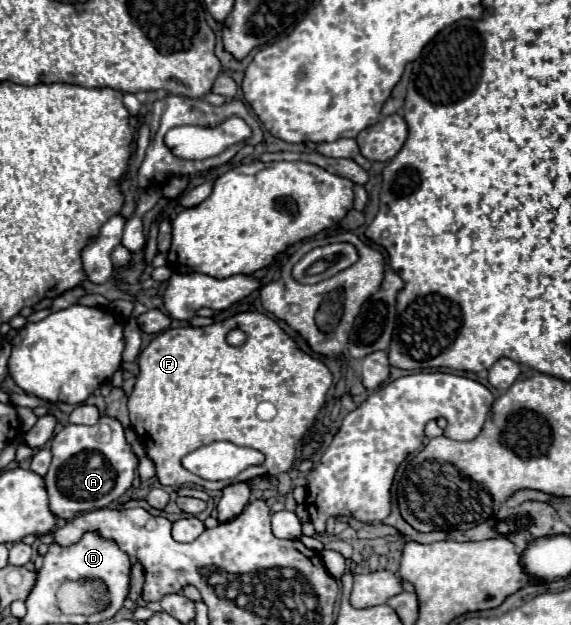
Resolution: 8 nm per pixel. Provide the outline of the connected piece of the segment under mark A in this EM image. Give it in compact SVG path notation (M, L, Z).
M100 417L96 425L64 425L50 445L52 463L44 475L50 511L62 519L102 509L120 499L134 481L138 457L124 439L124 429L114 417Z

